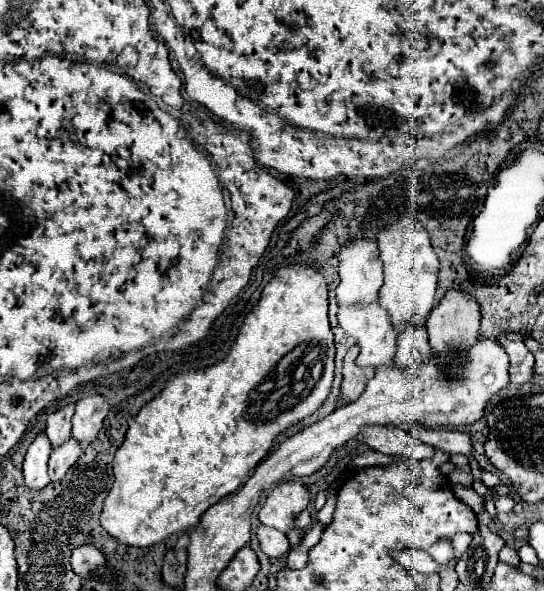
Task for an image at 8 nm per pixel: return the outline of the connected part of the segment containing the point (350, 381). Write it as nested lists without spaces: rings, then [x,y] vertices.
[[[353,345],[345,353],[345,361],[343,361],[343,385],[341,385],[341,393],[343,393],[343,401],[345,403],[355,401],[365,391],[365,385],[367,385],[367,381],[373,375],[373,369],[359,367],[355,363],[357,353],[359,353],[359,347]]]

